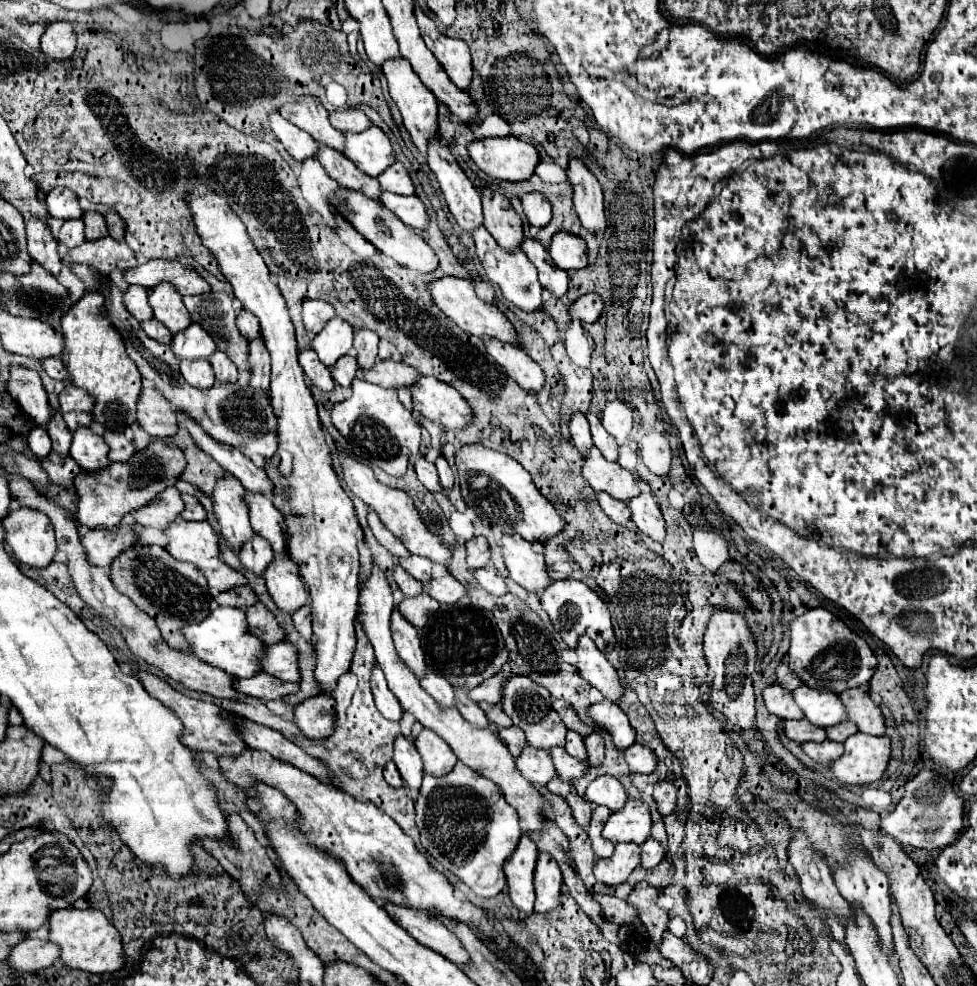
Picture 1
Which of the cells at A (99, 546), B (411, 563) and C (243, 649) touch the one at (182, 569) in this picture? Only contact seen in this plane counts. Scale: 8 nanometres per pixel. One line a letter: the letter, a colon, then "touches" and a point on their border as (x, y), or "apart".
A: touches (120, 553)
B: apart
C: touches (188, 625)

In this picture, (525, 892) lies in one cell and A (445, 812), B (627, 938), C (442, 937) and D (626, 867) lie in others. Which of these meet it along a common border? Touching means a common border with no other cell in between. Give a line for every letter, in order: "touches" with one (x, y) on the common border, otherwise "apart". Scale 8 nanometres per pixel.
A: touches (507, 858)
B: apart
C: apart
D: apart

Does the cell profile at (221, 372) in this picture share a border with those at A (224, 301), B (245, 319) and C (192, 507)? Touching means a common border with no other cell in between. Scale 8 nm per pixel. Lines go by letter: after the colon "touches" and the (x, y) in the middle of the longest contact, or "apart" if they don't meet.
A: touches (229, 358)
B: apart
C: apart

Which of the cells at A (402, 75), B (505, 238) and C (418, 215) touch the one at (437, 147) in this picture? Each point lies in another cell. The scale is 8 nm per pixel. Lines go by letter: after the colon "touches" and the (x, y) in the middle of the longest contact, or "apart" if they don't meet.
A: touches (429, 143)
B: touches (481, 207)
C: apart

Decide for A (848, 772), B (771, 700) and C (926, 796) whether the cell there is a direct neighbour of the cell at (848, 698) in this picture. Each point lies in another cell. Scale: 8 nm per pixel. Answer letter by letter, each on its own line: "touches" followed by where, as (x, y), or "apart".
A: touches (870, 733)
B: apart
C: apart

